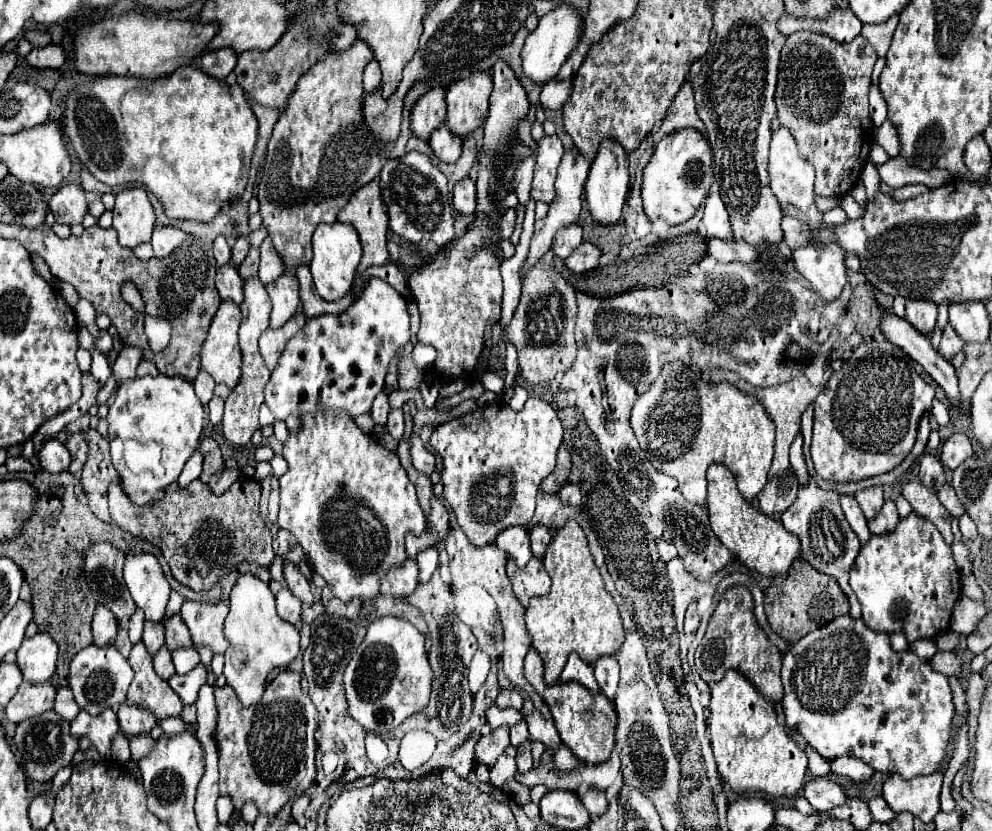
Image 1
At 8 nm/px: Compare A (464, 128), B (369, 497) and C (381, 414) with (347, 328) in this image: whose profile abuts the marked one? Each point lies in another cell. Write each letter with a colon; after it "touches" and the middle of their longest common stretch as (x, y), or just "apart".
A: apart
B: touches (330, 412)
C: touches (373, 401)

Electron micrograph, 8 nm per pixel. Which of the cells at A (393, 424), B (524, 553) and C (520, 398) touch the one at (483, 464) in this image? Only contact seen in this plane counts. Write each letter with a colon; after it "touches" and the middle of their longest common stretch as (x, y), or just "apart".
A: apart
B: touches (506, 528)
C: touches (518, 410)

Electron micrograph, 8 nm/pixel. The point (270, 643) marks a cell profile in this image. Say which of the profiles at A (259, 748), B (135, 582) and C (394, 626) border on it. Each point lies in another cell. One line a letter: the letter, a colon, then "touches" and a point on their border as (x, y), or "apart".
A: touches (240, 700)
B: apart
C: apart

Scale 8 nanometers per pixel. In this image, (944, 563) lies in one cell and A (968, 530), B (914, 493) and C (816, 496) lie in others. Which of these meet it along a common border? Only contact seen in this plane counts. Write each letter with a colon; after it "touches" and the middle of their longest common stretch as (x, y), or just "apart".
A: apart
B: touches (934, 525)
C: touches (851, 587)

